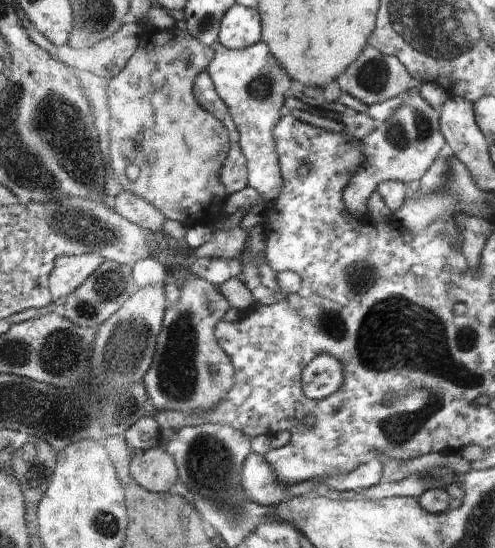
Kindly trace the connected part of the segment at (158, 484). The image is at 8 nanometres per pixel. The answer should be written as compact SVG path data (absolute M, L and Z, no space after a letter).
M161 445L133 452L130 476L138 486L153 493L168 493L178 482L178 471L173 456Z

